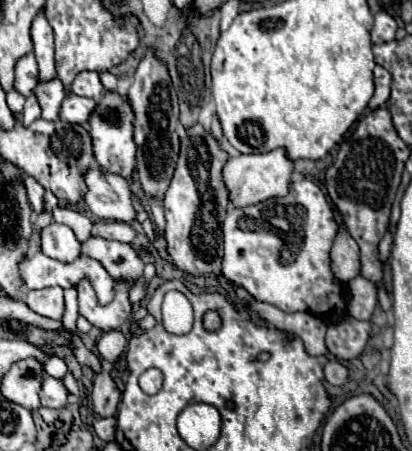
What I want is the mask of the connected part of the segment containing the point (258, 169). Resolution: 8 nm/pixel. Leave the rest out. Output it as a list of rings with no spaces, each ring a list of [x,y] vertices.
[[[271,150],[267,154],[239,154],[229,158],[223,168],[223,184],[229,192],[229,200],[237,208],[253,206],[263,200],[287,194],[287,186],[291,182],[293,162],[285,156],[285,150]]]

